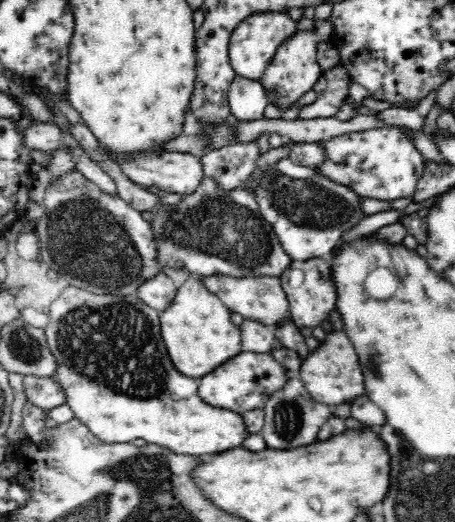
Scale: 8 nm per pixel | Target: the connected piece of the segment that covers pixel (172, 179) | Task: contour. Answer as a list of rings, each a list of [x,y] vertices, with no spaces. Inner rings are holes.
[[[99,143],[102,147],[102,153],[106,153],[118,167],[120,171],[126,175],[132,182],[142,185],[144,187],[157,186],[163,192],[176,192],[176,194],[190,194],[194,192],[194,188],[200,184],[202,176],[205,174],[202,172],[202,163],[200,163],[198,156],[190,153],[181,152],[128,152],[128,154],[116,154],[113,150],[105,148],[103,144]]]

